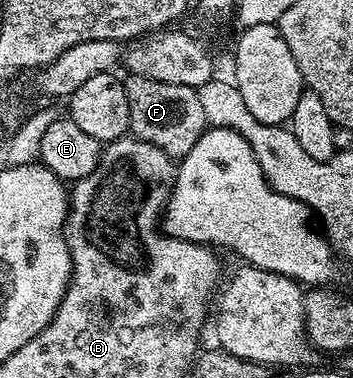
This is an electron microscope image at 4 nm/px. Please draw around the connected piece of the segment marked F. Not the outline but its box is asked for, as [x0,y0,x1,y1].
[124,74,208,161]

